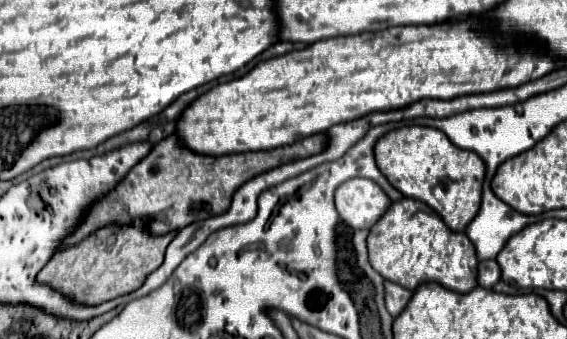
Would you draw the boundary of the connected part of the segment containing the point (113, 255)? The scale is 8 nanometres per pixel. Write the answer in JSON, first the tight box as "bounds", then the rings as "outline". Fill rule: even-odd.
{"bounds":[36,225,176,305],"outline":[[[136,225],[104,227],[90,235],[86,243],[78,243],[66,251],[58,251],[36,275],[36,283],[52,287],[78,305],[100,305],[104,301],[140,289],[146,277],[162,265],[164,251],[174,235],[176,233],[154,237],[144,227]]]}

